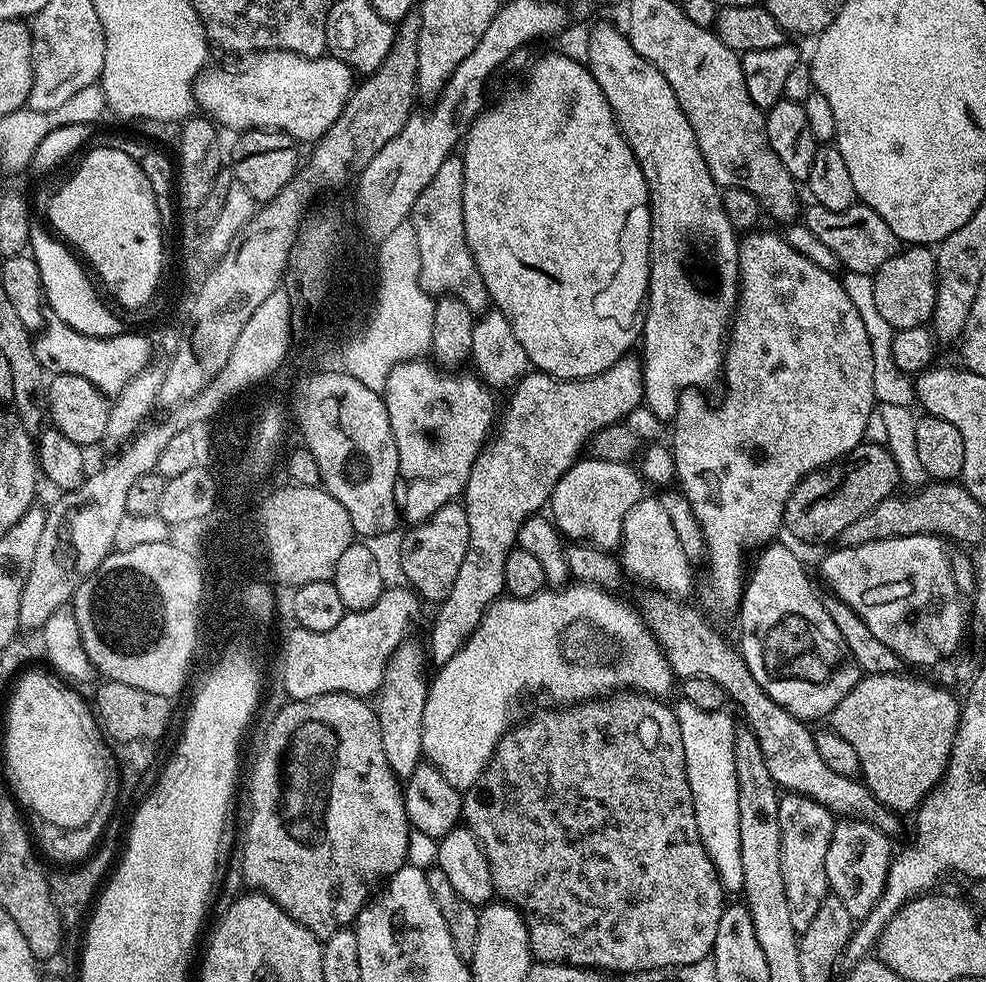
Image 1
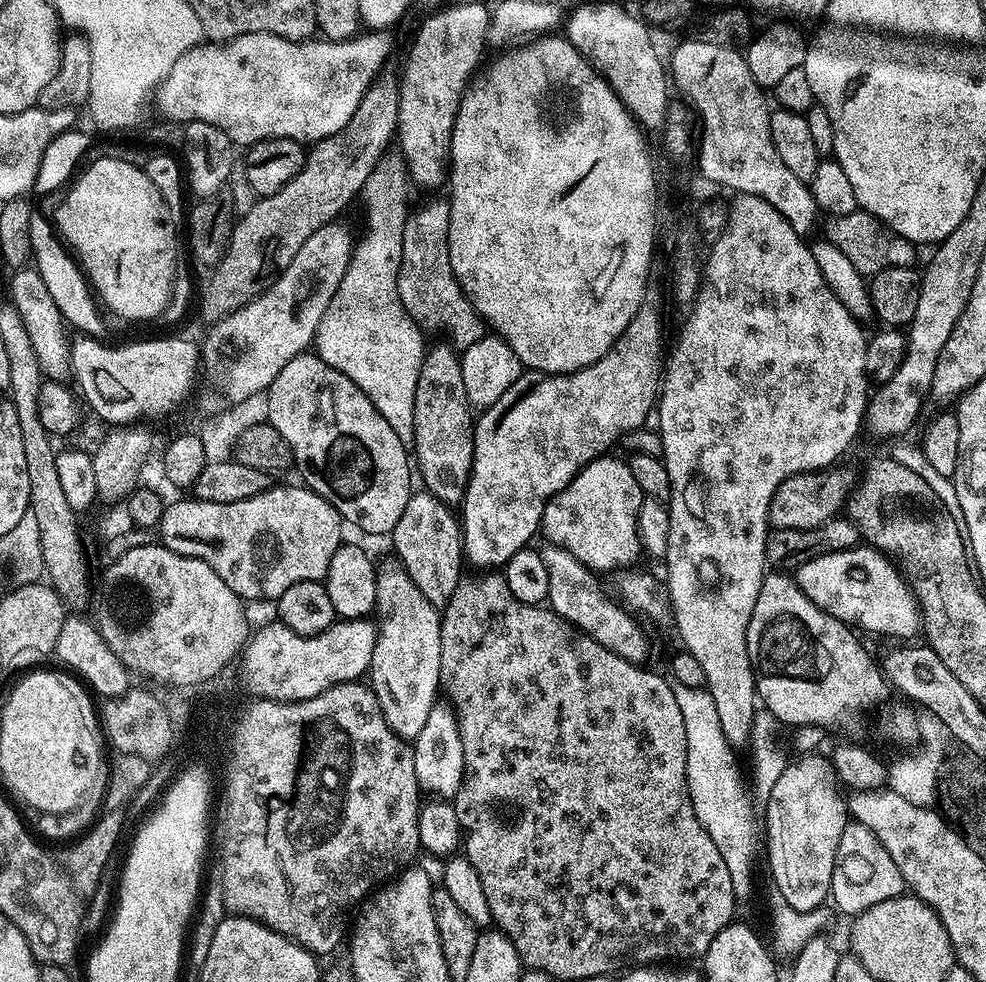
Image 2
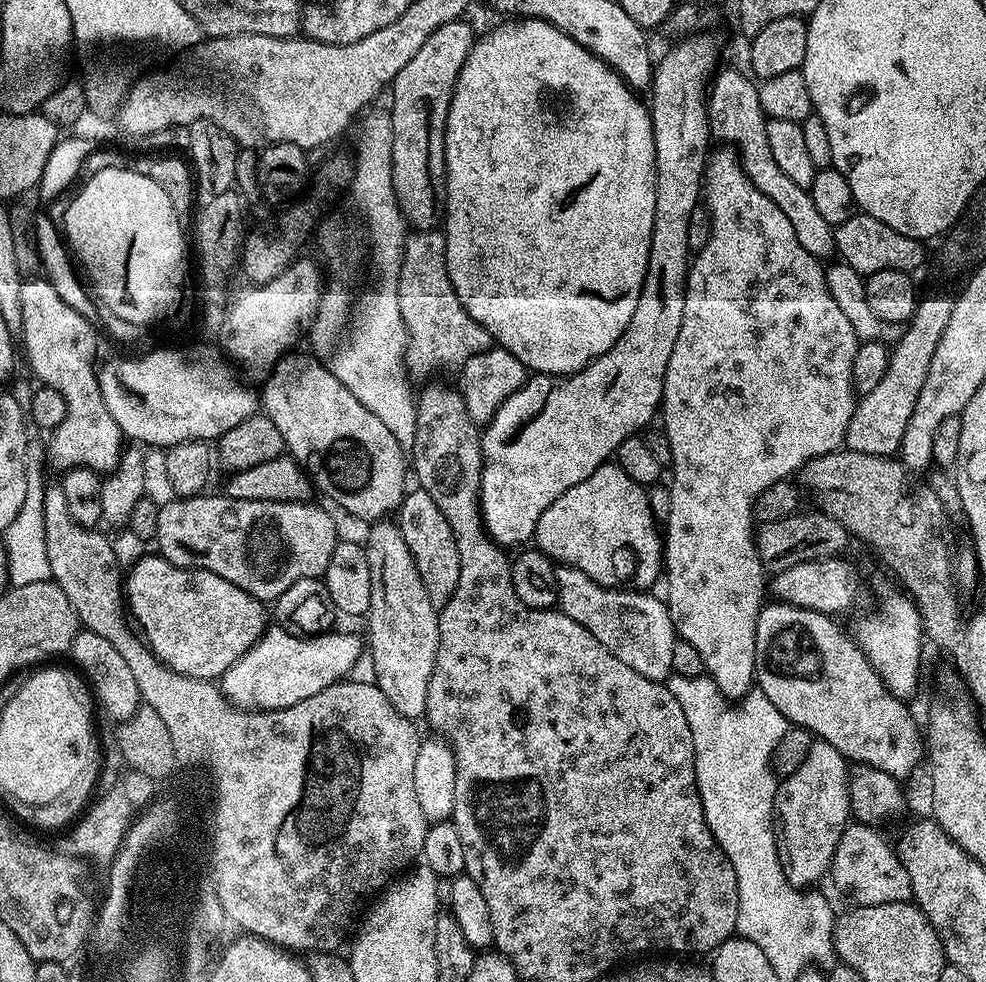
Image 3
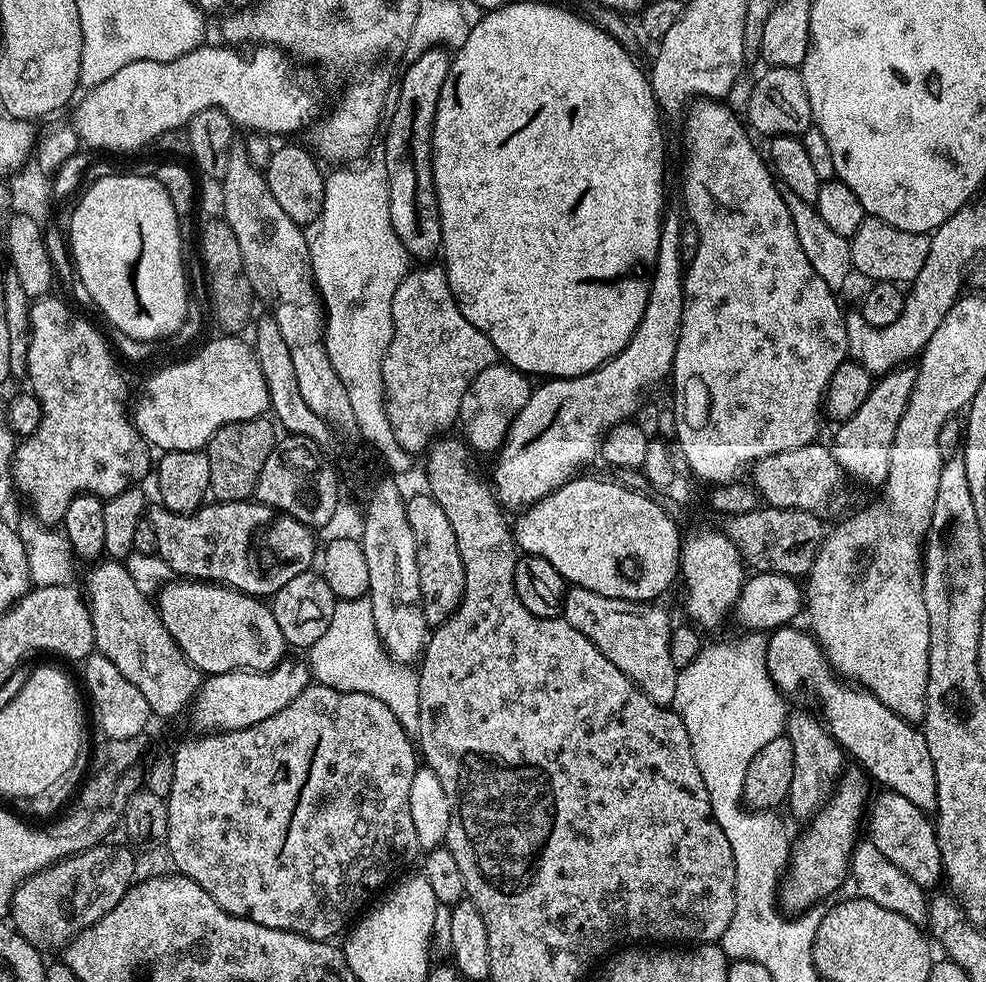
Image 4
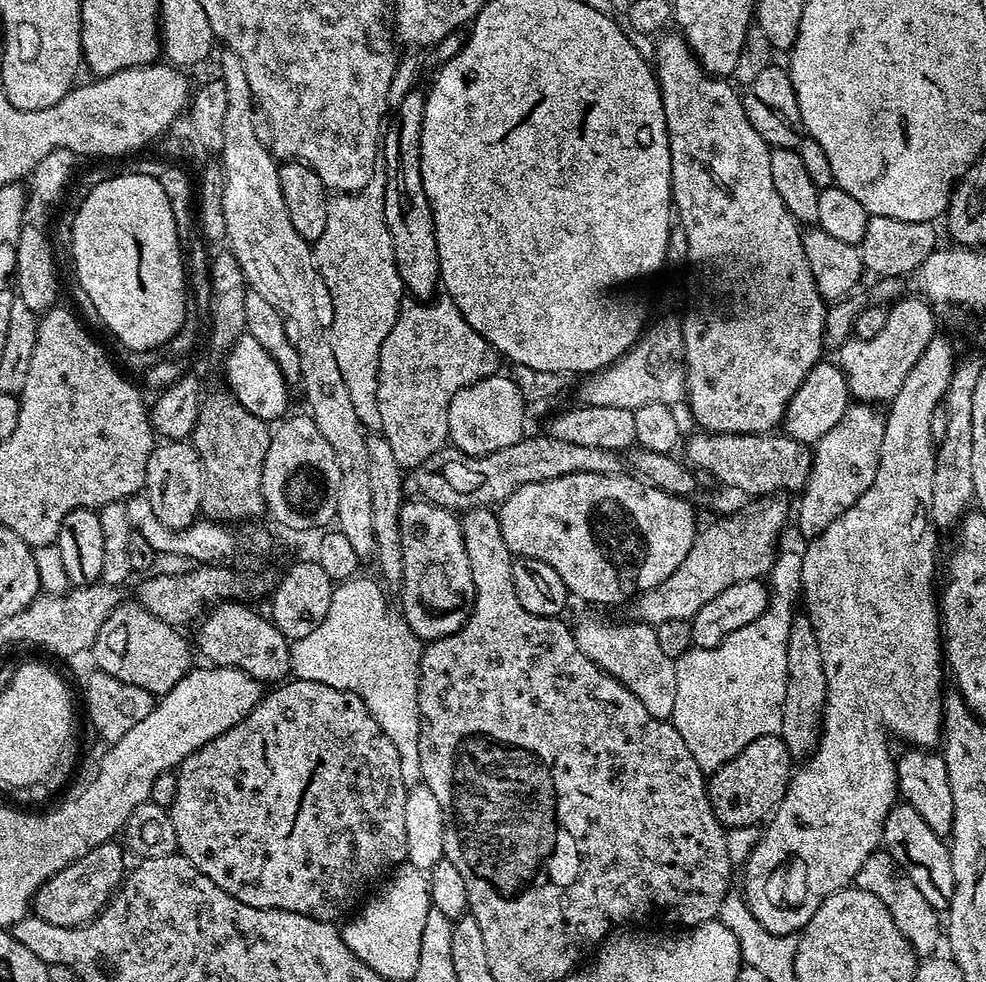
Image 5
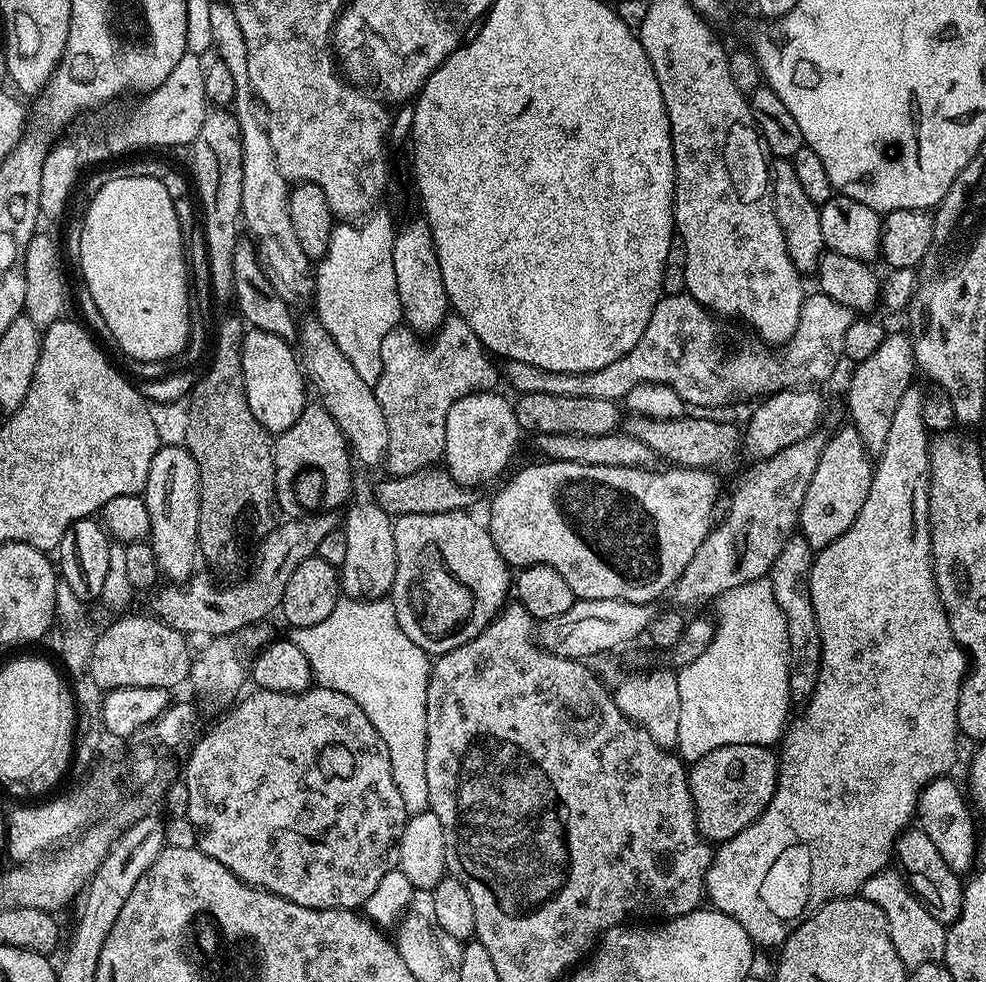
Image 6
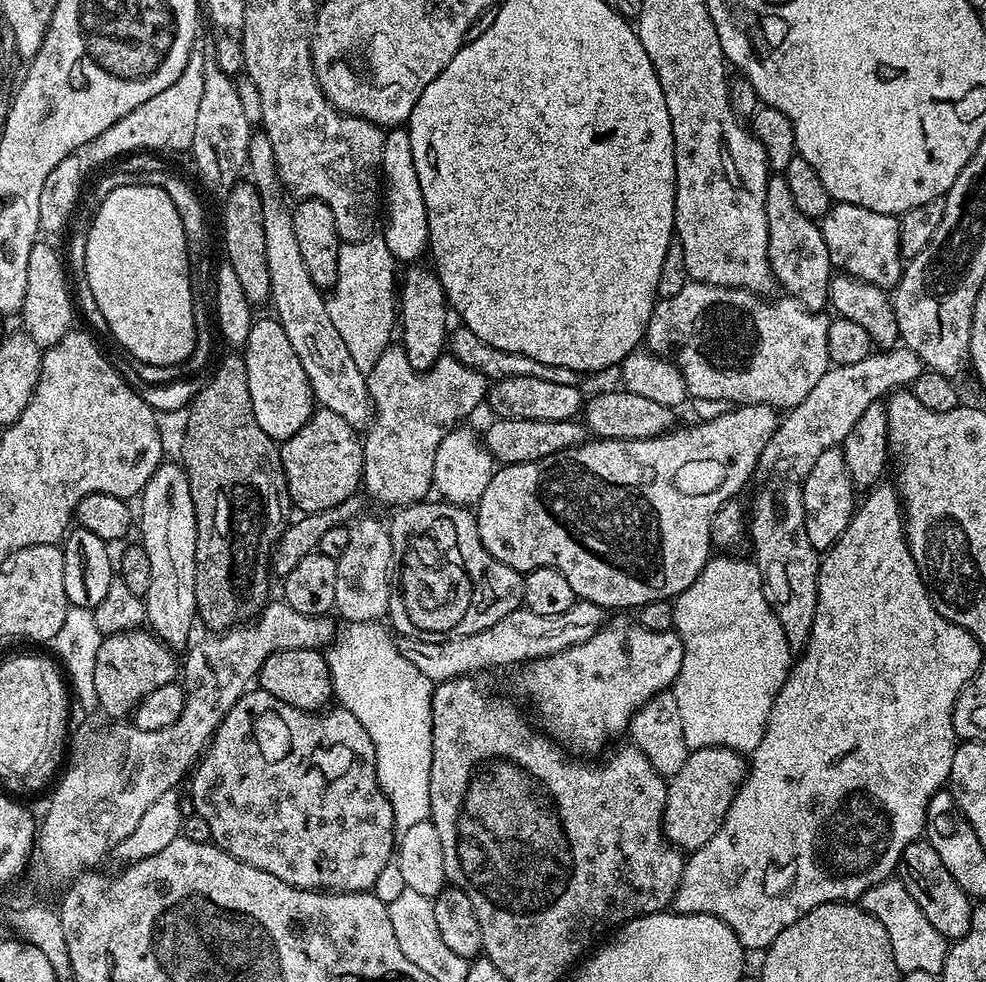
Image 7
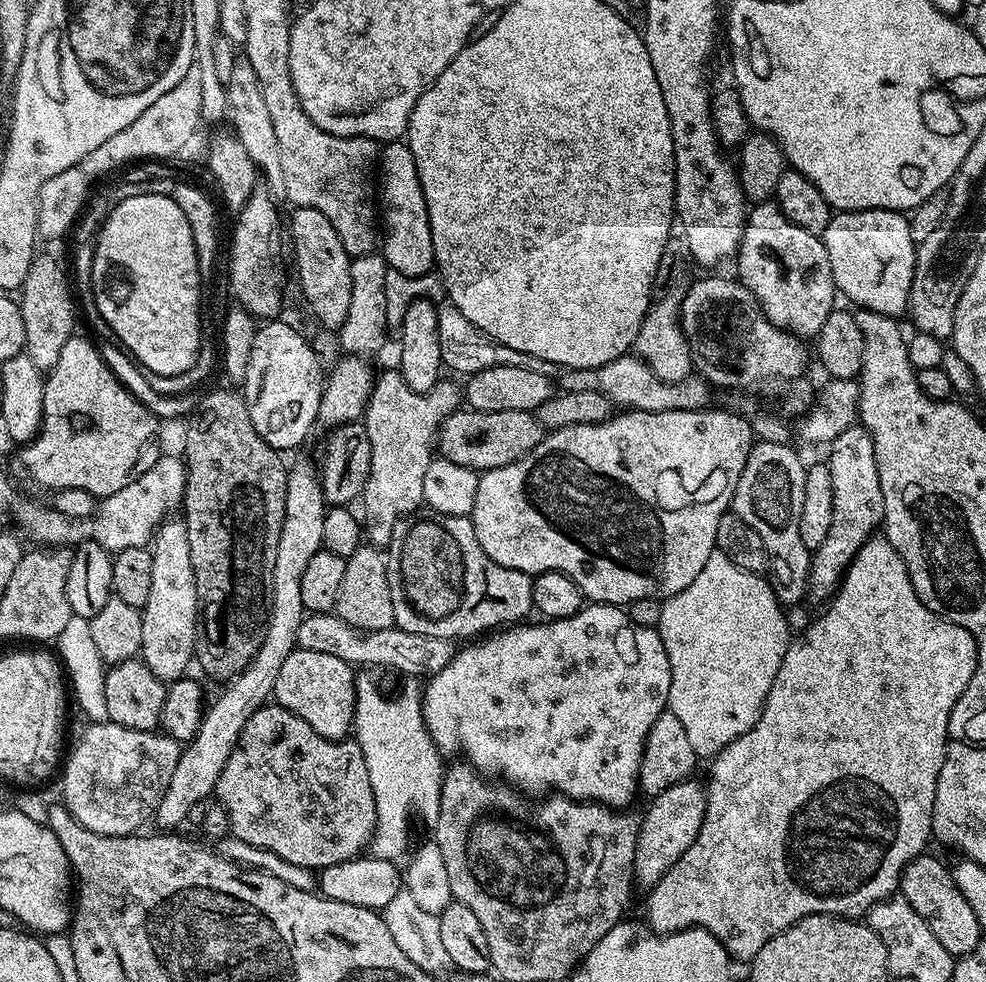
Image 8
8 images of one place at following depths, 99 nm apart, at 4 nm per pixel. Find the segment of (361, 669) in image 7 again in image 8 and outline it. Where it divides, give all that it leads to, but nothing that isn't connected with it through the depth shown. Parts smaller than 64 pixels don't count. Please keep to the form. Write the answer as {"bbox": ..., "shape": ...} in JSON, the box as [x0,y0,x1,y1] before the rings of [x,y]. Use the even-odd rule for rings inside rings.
{"bbox":[354,674,446,863],"shape":[[[363,674],[356,677],[354,740],[365,758],[376,807],[376,828],[372,832],[368,852],[392,863],[407,855],[408,823],[412,820],[412,811],[416,811],[428,826],[438,822],[446,771],[445,761],[440,751],[432,747],[432,738],[426,728],[421,689],[412,684],[415,683],[408,682],[397,696],[383,696],[370,677]],[[388,748],[408,748],[404,752],[408,760],[388,760]]]}

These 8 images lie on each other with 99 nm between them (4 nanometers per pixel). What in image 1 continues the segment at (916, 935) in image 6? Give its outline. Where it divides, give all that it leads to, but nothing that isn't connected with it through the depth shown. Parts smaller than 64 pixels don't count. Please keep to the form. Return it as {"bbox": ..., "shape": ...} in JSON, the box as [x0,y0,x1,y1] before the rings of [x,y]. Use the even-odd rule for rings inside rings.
{"bbox":[826,818,894,918],"shape":[[[840,818],[832,825],[830,850],[826,850],[826,878],[831,895],[842,901],[853,918],[868,916],[878,898],[882,898],[894,855],[894,847],[888,840],[891,839],[875,824],[864,820]]]}

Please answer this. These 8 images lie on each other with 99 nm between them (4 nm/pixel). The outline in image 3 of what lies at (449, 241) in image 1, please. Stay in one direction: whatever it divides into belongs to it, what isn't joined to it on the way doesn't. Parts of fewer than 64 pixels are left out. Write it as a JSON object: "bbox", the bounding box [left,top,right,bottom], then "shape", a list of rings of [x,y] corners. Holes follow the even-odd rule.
{"bbox":[398,230,493,381],"shape":[[[416,230],[404,241],[404,261],[400,267],[398,302],[408,331],[408,350],[405,364],[413,381],[431,381],[439,372],[451,368],[463,369],[474,354],[493,347],[492,335],[487,332],[458,302],[450,274],[446,270],[446,238],[440,230]]]}

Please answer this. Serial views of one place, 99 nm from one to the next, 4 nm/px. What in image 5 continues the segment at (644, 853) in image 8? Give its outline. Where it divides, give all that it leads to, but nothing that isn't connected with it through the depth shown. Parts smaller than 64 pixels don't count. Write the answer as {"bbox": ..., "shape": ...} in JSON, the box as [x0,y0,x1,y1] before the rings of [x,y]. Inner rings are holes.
{"bbox":[707,735,794,829],"shape":[[[763,735],[750,742],[730,762],[722,765],[707,781],[708,800],[715,817],[725,829],[751,828],[765,821],[788,789],[794,758],[779,735]]]}

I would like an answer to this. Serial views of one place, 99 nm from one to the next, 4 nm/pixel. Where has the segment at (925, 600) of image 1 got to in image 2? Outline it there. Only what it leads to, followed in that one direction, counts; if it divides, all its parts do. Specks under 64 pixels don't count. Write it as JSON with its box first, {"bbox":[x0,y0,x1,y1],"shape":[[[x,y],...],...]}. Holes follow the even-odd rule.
{"bbox":[794,546,922,642],"shape":[[[857,546],[810,558],[810,562],[795,569],[794,579],[814,606],[846,625],[861,624],[868,632],[893,636],[896,642],[908,642],[913,639],[911,636],[921,635],[922,615],[911,584],[885,553],[871,546]]]}

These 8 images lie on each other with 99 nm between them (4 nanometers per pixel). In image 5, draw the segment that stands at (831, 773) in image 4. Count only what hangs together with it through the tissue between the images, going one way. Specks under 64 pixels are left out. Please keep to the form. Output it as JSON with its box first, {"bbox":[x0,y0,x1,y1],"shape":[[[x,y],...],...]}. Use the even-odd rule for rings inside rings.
{"bbox":[778,615,826,758],"shape":[[[793,615],[790,638],[786,642],[786,670],[786,698],[782,702],[782,726],[778,735],[793,758],[807,758],[820,740],[820,724],[824,721],[826,702],[826,670],[822,670],[822,650],[807,615]]]}

